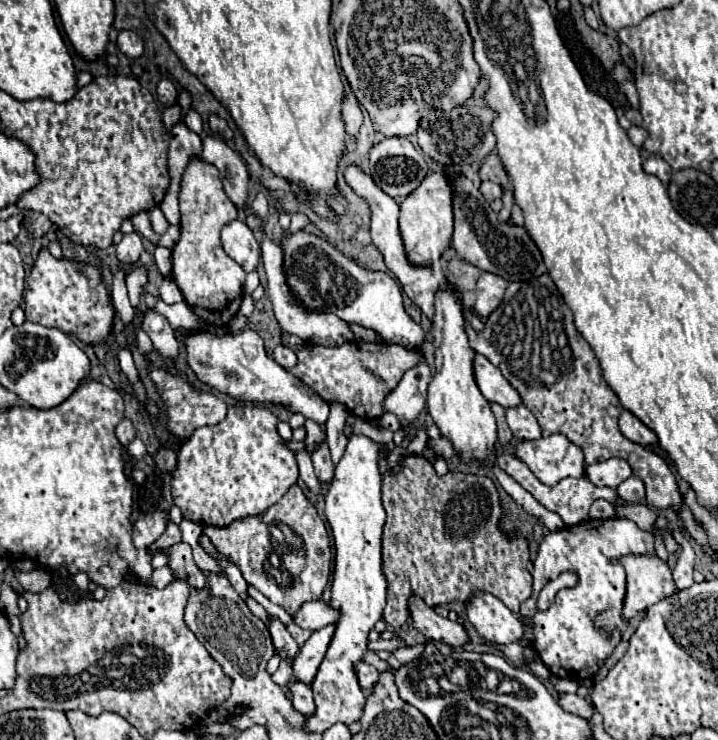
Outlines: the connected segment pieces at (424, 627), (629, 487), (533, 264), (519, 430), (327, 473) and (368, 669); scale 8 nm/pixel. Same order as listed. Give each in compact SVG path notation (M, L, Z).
M411 598L411 618L415 628L433 642L443 642L451 648L461 648L469 642L469 634L459 622L451 622L449 618L439 616L433 608L423 606L419 598Z
M629 476L625 482L621 482L621 484L617 486L617 494L619 494L621 500L627 502L627 504L639 504L639 502L643 502L643 498L645 498L645 486L643 486L643 482L641 482L639 478Z
M463 174L455 178L453 186L455 186L453 248L463 260L481 268L483 272L501 276L507 282L523 282L523 280L539 278L541 274L547 272L537 244L531 240L531 236L527 234L527 230L523 226L515 226L511 222L501 222L499 216L489 208L483 194Z
M525 406L507 408L505 414L507 414L507 424L517 440L537 440L543 436L537 418Z
M323 444L311 458L313 458L315 474L317 474L317 478L321 480L321 484L329 484L331 478L333 478L333 470L335 470L335 466L333 466L333 462L331 462L327 444Z
M361 662L357 668L357 678L359 678L359 684L363 690L373 690L379 682L379 670L375 670L371 664L367 662Z

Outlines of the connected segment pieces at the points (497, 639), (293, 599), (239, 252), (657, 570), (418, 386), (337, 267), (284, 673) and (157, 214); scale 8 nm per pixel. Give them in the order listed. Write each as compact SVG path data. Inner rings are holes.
M475 592L473 600L465 604L467 620L477 628L477 632L495 644L519 642L525 634L521 620L495 596Z
M291 486L287 494L263 514L233 522L231 526L203 526L217 552L225 554L241 570L247 584L257 588L273 604L279 604L291 616L305 602L321 600L331 576L331 542L323 520L315 506L305 498L299 486ZM271 558L279 558L279 566L269 566Z
M233 220L225 224L225 228L221 230L221 242L227 256L231 256L237 264L241 264L245 272L257 268L261 258L261 248L255 234L247 228L243 220Z
M627 556L621 560L627 572L627 594L621 610L623 620L631 620L653 604L675 594L671 570L657 556Z
M421 360L417 366L409 368L405 372L405 376L401 378L401 382L395 386L395 390L391 390L385 400L383 400L383 410L385 412L393 412L399 420L401 426L411 426L413 420L419 416L419 412L425 408L427 402L427 386L431 382L431 372L429 372L429 364L425 360Z
M307 232L291 234L281 242L281 246L285 252L287 282L291 282L291 288L299 294L299 300L305 306L333 312L345 322L355 322L375 330L389 344L399 344L407 350L421 352L425 344L425 330L403 310L401 290L389 274L361 268L335 250L327 240L315 238Z
M281 662L279 670L271 676L273 682L277 682L279 686L285 686L291 680L291 662Z
M155 206L155 208L151 208L147 214L149 214L149 220L151 220L151 224L153 224L153 230L159 236L164 234L167 231L167 228L169 228L169 222L167 222L165 214L161 212L161 208Z

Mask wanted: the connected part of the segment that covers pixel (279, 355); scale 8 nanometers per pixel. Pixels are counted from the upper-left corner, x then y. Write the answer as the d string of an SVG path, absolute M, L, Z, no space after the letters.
M279 344L279 346L273 350L273 360L275 360L277 364L281 364L283 368L291 368L291 366L295 366L295 362L297 362L295 352L293 352L291 348L283 346L283 344Z

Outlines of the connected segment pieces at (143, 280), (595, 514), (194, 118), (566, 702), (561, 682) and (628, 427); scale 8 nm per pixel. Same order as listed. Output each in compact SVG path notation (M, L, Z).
M131 268L125 282L127 282L127 290L129 290L129 300L133 304L133 298L139 300L141 290L147 284L147 272L145 272L145 268Z
M595 500L593 506L591 506L591 510L589 510L589 516L595 518L595 520L597 518L603 518L603 520L615 518L615 508L609 502L605 502L605 500Z
M189 110L189 114L185 116L185 124L189 130L201 134L203 132L203 122L201 122L201 116L195 112L195 110Z
M561 694L559 696L559 706L565 712L571 712L571 714L581 716L585 720L593 718L593 706L585 698L579 698L577 694Z
M558 678L554 684L557 692L576 693L579 688L579 683L576 680L568 678Z
M623 410L619 416L619 430L627 440L641 444L641 446L649 446L657 442L657 436L637 416L633 416L627 410Z

